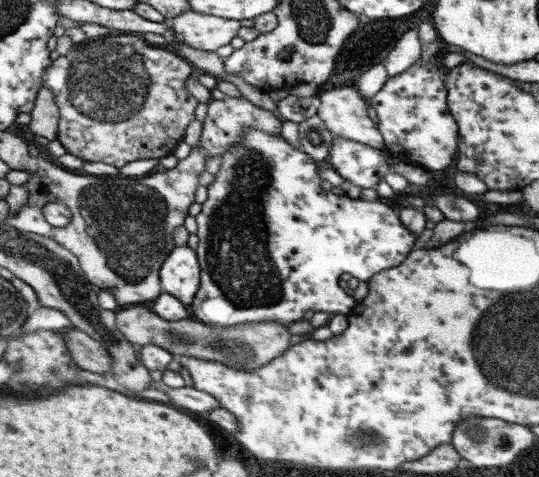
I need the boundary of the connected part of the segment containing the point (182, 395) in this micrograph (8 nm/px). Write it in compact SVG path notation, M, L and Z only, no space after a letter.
M151 381L149 382L149 389L159 390L159 392L166 394L173 406L181 406L202 415L220 407L220 404L210 394L192 387L169 388L161 381Z

